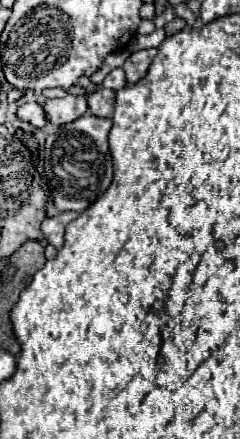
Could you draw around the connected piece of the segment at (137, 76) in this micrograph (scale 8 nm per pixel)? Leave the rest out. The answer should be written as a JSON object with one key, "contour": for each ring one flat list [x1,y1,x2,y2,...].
{"contour":[[147,48,147,50,133,52,133,54,129,56,129,60,127,60,127,62,125,62,125,66,123,66,123,70,125,70,125,74,127,74,127,82,129,82,129,84,139,82,139,80,147,74,149,64,151,64,151,60,155,58,155,54,157,54,157,48]]}

